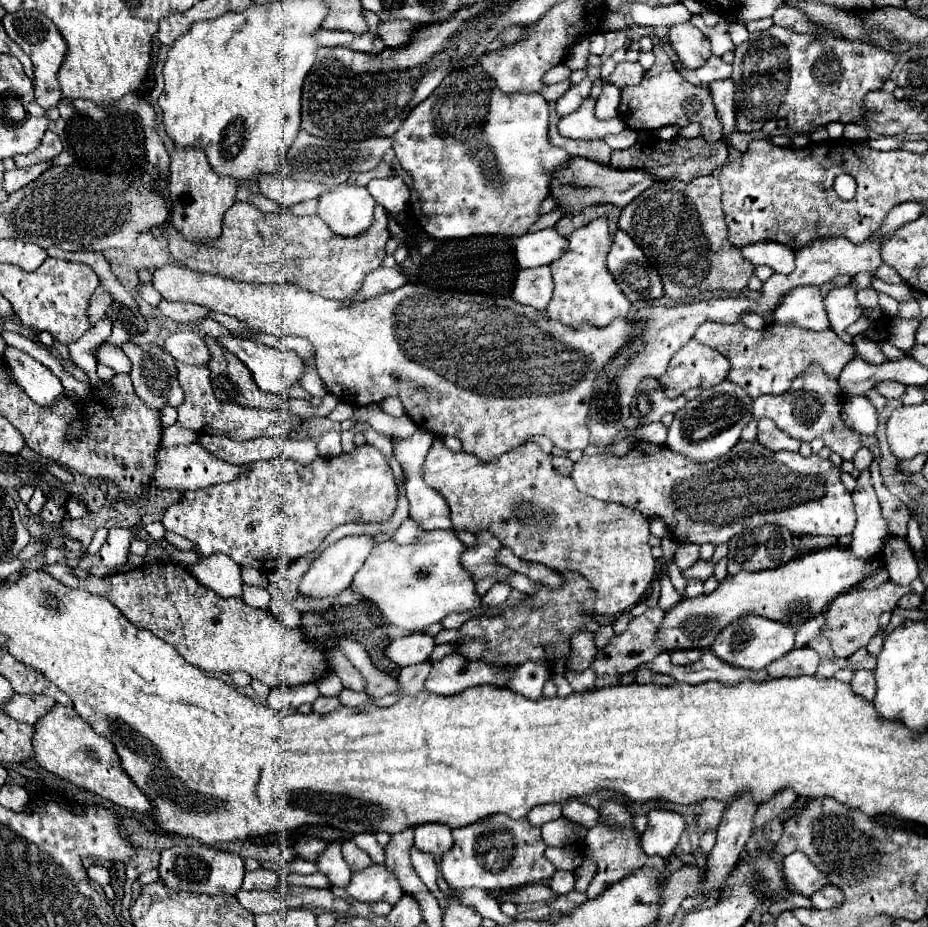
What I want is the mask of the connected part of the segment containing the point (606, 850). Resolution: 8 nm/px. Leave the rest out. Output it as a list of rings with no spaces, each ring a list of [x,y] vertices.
[[[605,802],[599,808],[599,814],[603,818],[603,824],[595,826],[589,830],[587,840],[585,840],[585,854],[589,858],[593,858],[599,866],[593,882],[587,888],[587,896],[599,896],[605,888],[609,888],[611,884],[619,882],[621,878],[625,878],[627,874],[649,866],[657,872],[665,872],[665,860],[661,856],[645,856],[645,852],[639,848],[639,836],[631,830],[631,814],[627,812],[627,806],[621,806],[617,802]]]

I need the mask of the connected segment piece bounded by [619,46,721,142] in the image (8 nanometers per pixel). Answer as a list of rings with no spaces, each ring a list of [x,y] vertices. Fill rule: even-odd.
[[[661,46],[653,48],[655,64],[649,68],[641,80],[641,84],[621,90],[619,118],[631,130],[659,130],[663,126],[687,126],[689,122],[701,124],[701,134],[707,142],[721,140],[719,118],[715,116],[715,104],[711,100],[711,92],[703,86],[689,84],[673,66],[671,58]]]

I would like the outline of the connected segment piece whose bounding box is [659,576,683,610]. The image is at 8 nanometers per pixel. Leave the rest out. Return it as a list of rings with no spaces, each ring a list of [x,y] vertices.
[[[665,576],[665,584],[661,586],[661,596],[659,596],[659,606],[663,608],[663,610],[667,610],[667,608],[673,608],[677,602],[681,602],[683,600],[683,596],[681,596],[681,592],[671,584],[671,580],[669,580],[669,576]]]

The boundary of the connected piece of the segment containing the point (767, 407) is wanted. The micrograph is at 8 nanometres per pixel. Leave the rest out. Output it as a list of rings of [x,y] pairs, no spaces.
[[[811,364],[793,380],[791,390],[787,390],[785,394],[755,398],[751,414],[755,420],[771,418],[783,432],[797,440],[811,442],[813,438],[823,438],[825,446],[837,452],[843,460],[851,460],[855,452],[861,448],[861,440],[859,434],[855,430],[849,430],[841,420],[843,400],[845,396],[839,388],[837,378],[827,376],[819,364]]]

